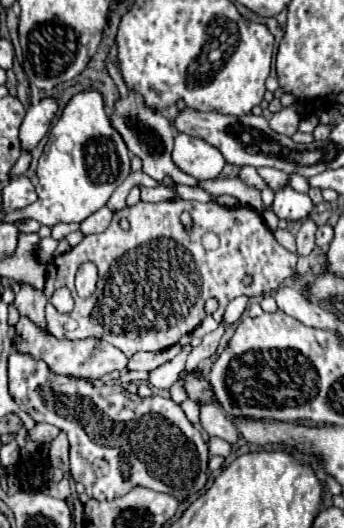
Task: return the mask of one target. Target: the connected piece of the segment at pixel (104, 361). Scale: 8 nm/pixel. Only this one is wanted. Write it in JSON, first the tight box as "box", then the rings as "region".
{"box":[16,318,128,378],"region":[[[20,318],[16,324],[16,336],[18,336],[18,344],[16,350],[22,354],[32,356],[34,360],[44,360],[48,364],[48,368],[56,374],[62,376],[74,376],[74,378],[102,378],[104,374],[110,374],[114,370],[124,370],[128,358],[124,356],[124,352],[120,352],[118,348],[114,348],[112,344],[104,342],[104,340],[56,340],[50,334],[40,332],[32,320],[28,318]]]}

